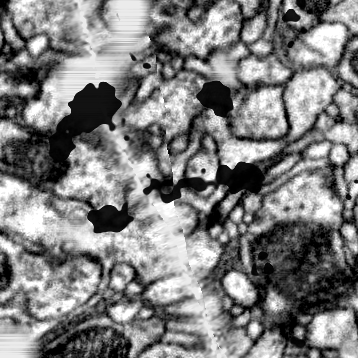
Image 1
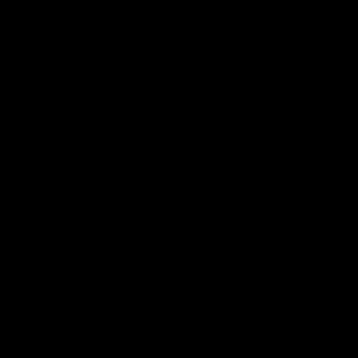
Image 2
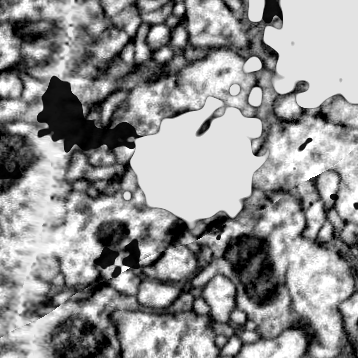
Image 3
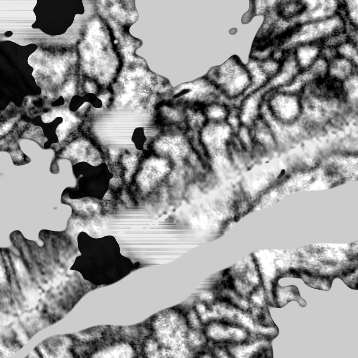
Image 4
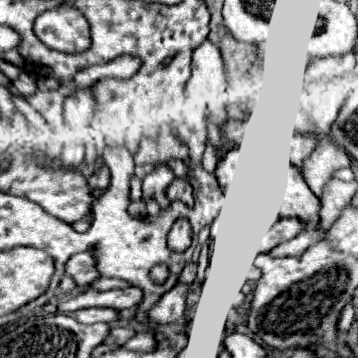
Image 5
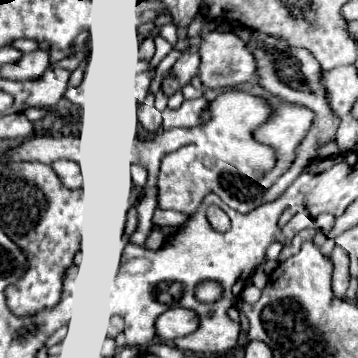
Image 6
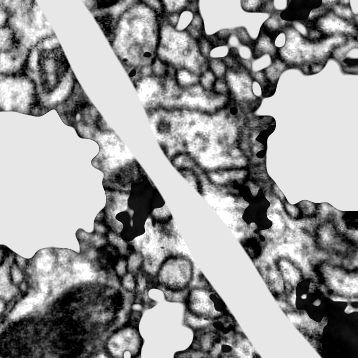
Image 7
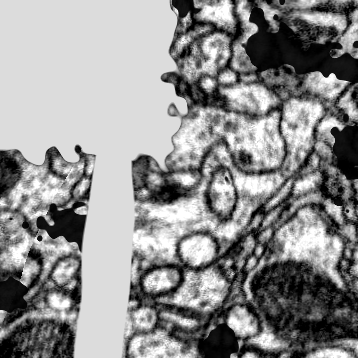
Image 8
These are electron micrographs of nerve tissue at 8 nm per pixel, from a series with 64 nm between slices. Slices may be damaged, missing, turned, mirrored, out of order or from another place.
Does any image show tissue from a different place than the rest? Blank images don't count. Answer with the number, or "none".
none

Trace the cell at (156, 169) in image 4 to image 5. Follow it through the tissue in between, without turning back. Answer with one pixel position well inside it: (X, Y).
(182, 190)

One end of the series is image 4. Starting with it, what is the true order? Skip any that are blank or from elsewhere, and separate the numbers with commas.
4, 5, 1, 8, 7, 6, 3

